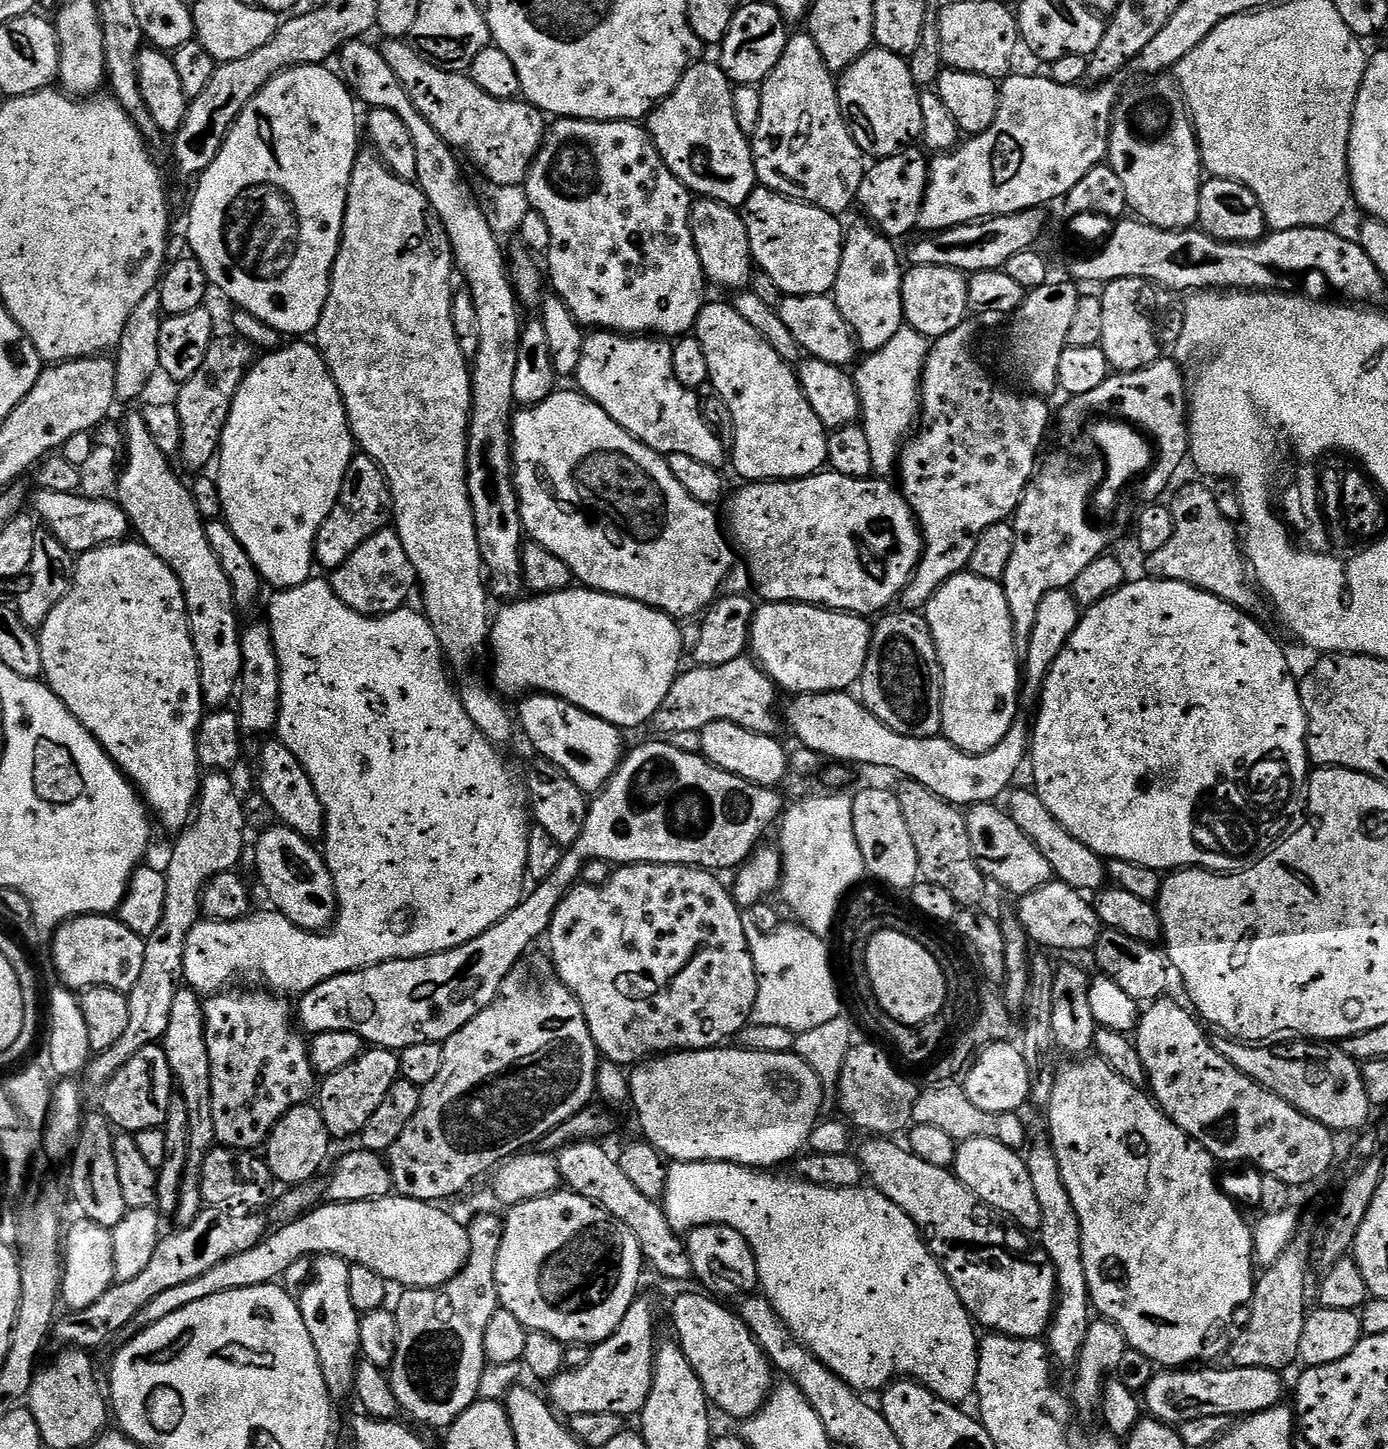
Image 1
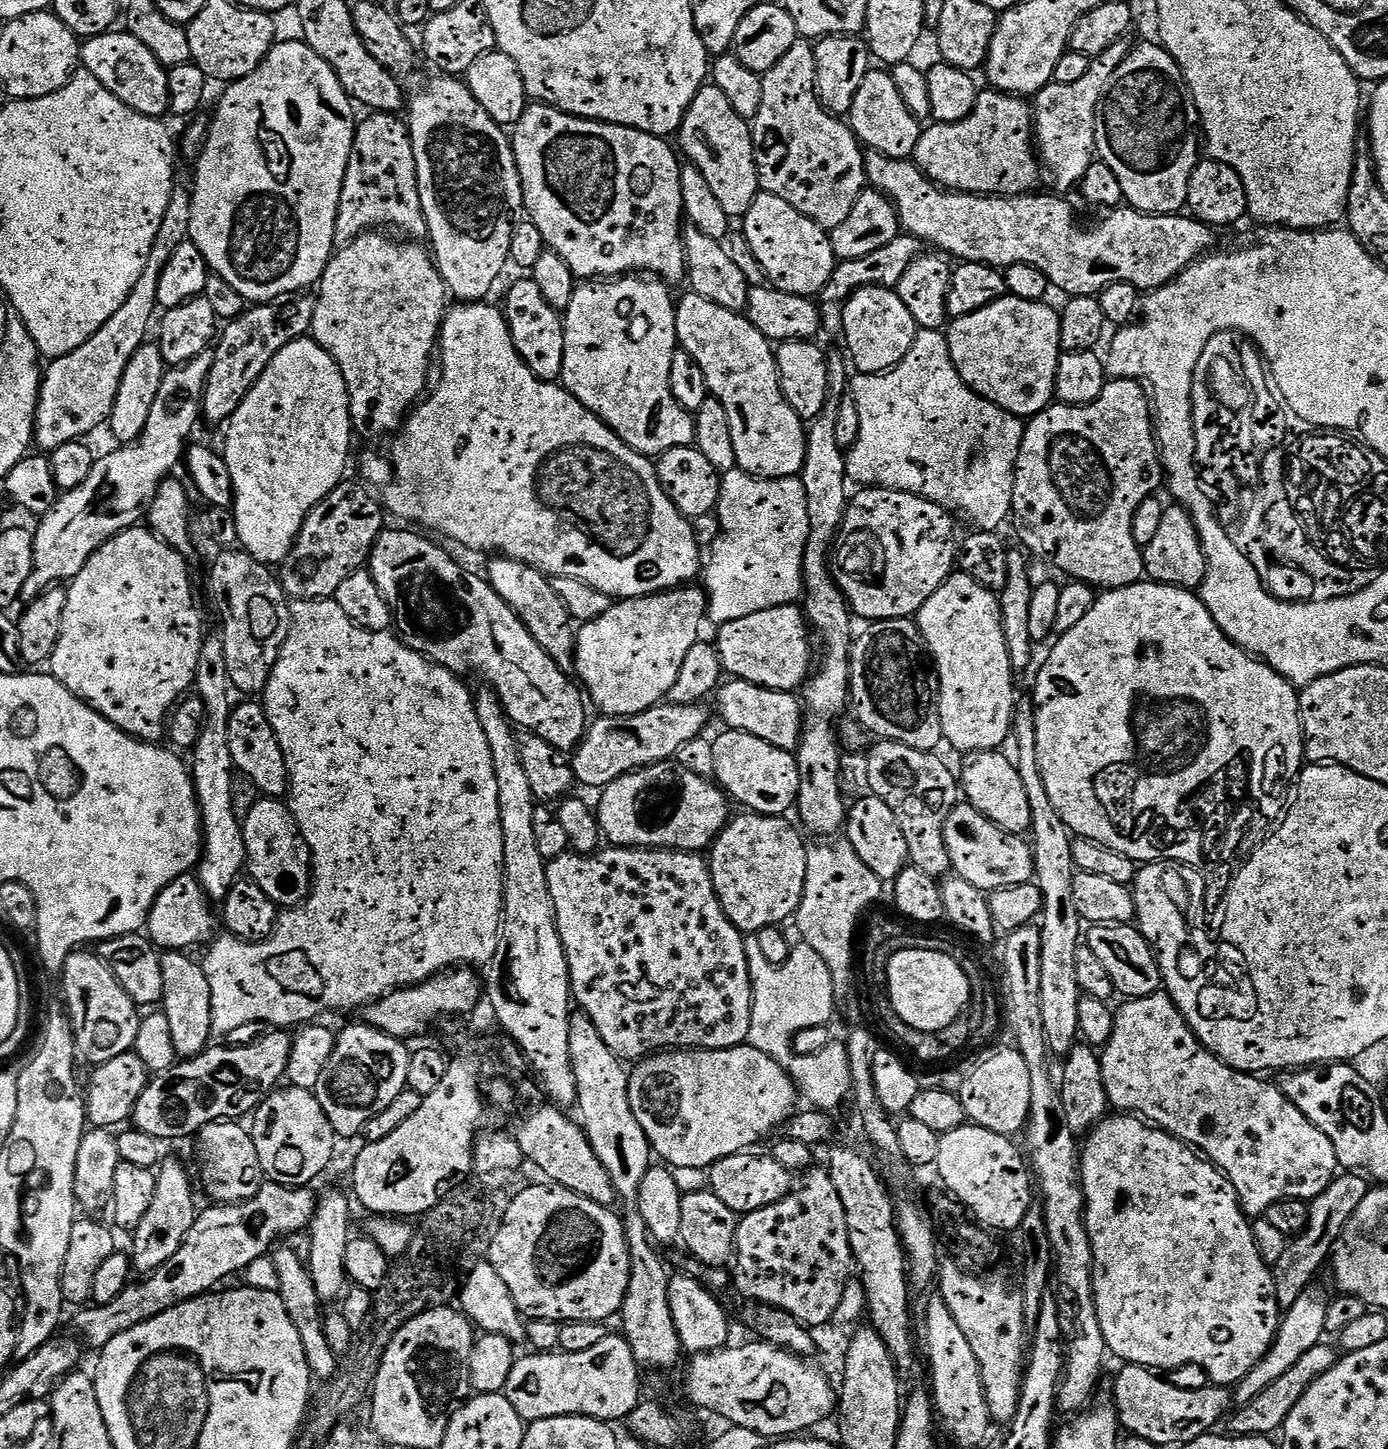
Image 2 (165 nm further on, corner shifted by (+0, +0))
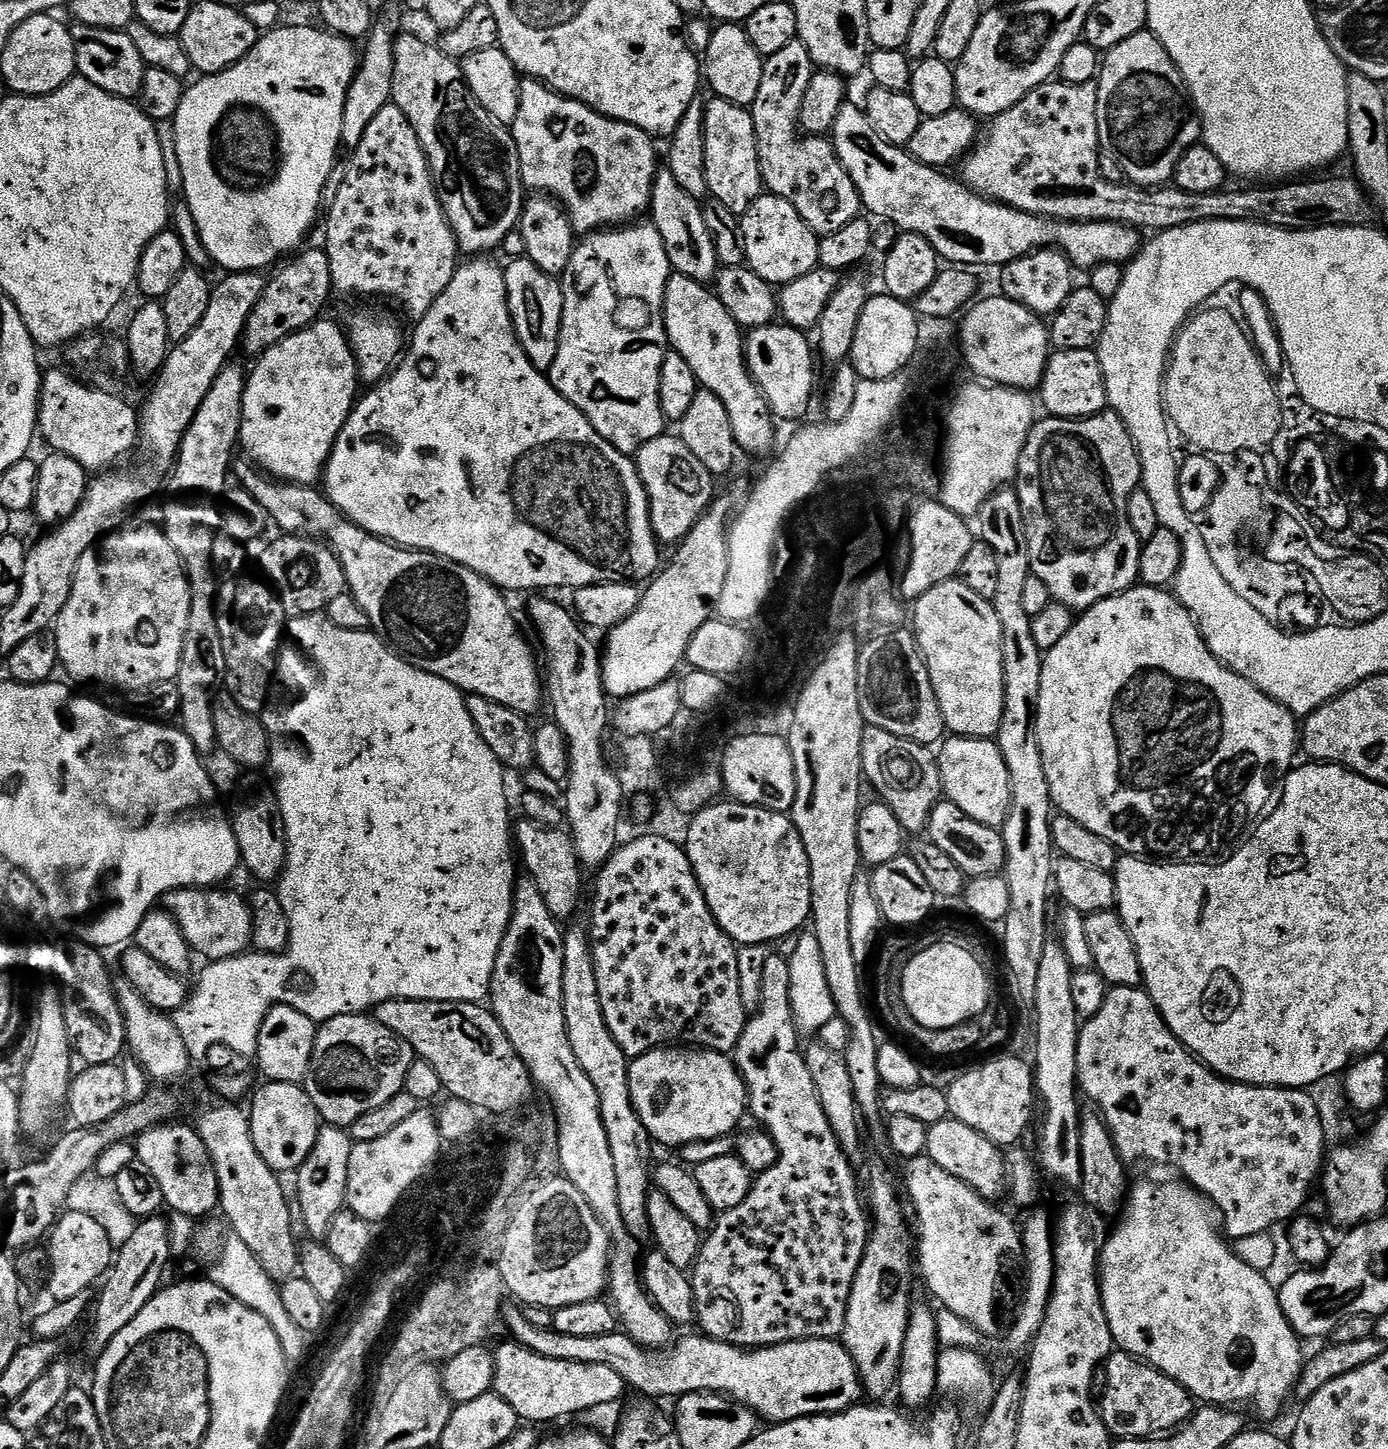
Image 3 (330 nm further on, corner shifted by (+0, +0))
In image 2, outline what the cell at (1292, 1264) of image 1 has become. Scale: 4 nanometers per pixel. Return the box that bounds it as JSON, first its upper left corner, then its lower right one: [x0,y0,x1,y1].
[1271,1174,1369,1310]

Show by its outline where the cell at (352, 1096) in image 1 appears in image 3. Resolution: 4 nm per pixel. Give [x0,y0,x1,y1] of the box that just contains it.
[302,1014,414,1130]

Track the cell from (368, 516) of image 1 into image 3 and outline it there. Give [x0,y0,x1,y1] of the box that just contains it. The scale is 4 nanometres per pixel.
[260,534,346,618]

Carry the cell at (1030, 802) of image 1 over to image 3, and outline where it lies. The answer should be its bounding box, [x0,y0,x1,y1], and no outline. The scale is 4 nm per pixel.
[938,735,1012,829]

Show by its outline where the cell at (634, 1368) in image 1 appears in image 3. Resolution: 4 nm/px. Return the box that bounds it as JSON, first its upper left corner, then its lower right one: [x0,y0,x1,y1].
[494,1342,626,1422]

